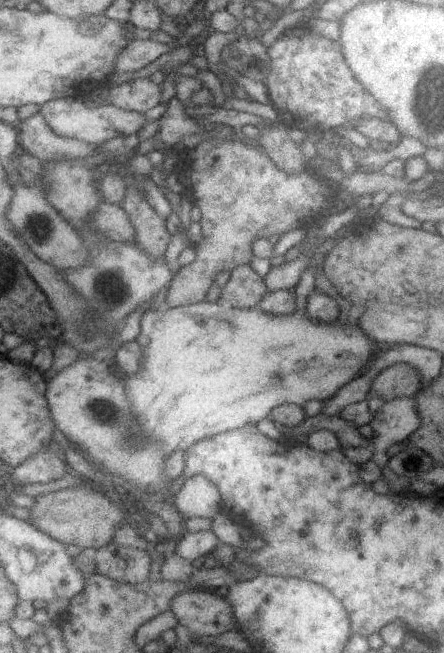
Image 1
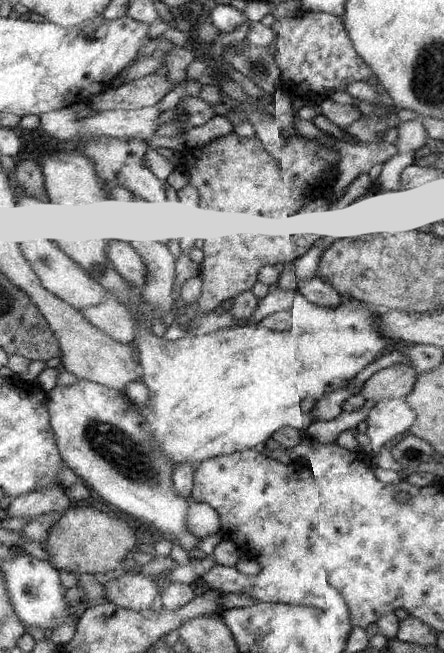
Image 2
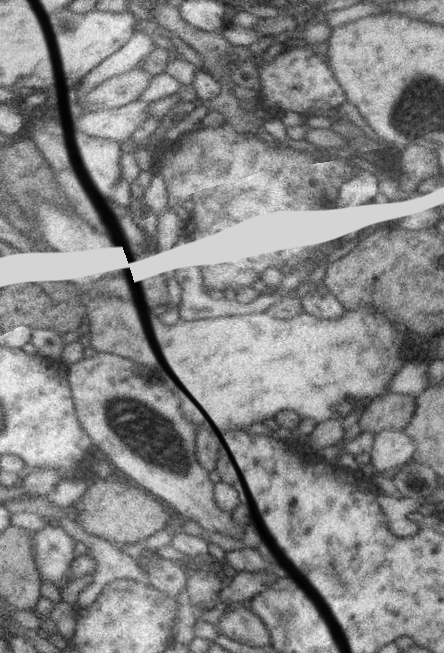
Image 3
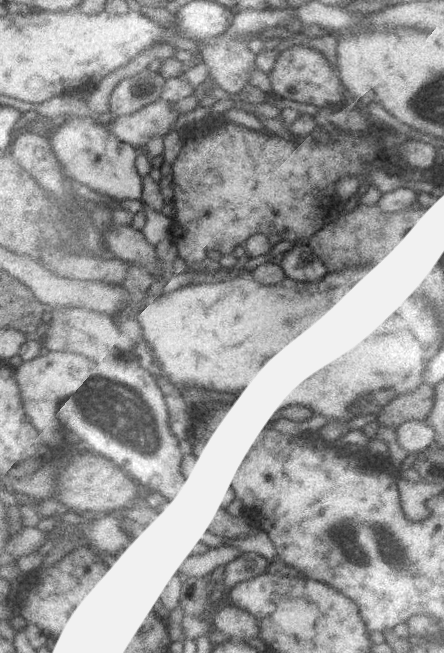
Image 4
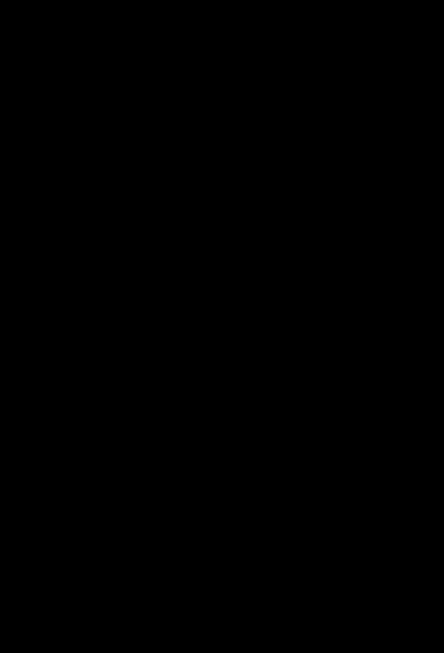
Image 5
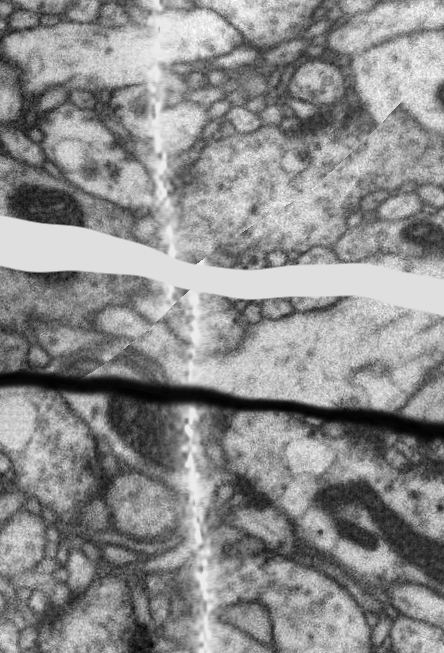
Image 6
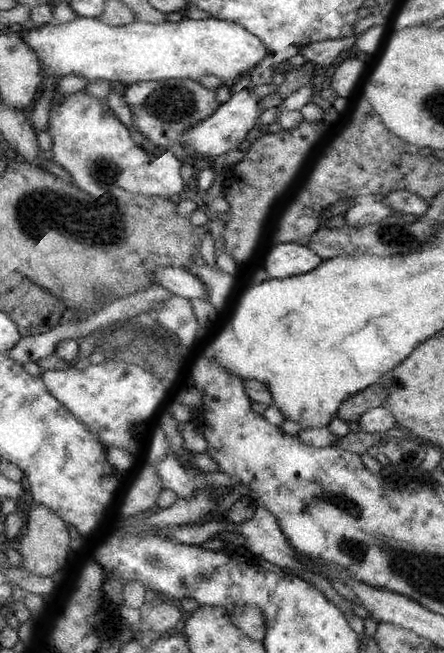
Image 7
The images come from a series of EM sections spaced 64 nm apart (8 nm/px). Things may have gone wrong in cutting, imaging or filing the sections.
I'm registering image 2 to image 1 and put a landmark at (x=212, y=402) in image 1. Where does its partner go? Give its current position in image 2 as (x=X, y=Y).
(x=214, y=430)

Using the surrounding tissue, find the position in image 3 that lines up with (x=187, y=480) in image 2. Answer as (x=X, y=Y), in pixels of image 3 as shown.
(x=206, y=458)

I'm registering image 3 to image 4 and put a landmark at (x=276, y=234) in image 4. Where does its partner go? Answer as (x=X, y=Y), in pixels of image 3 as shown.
(x=289, y=273)

